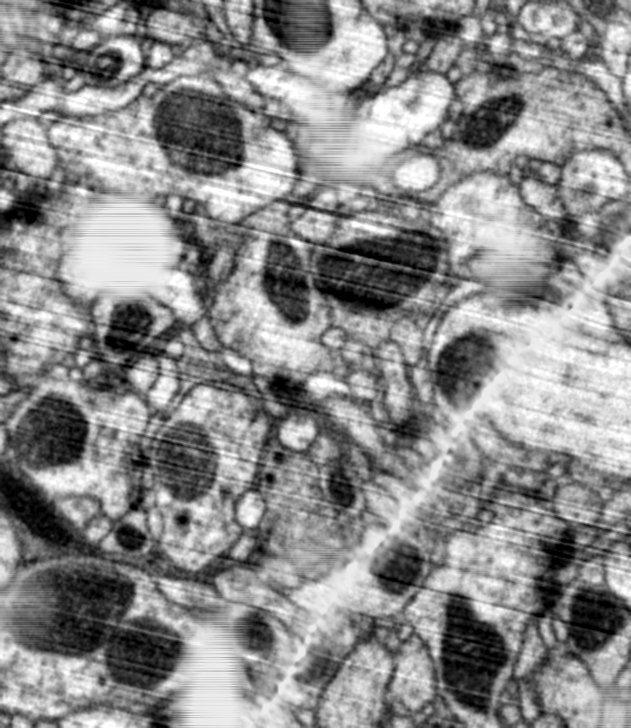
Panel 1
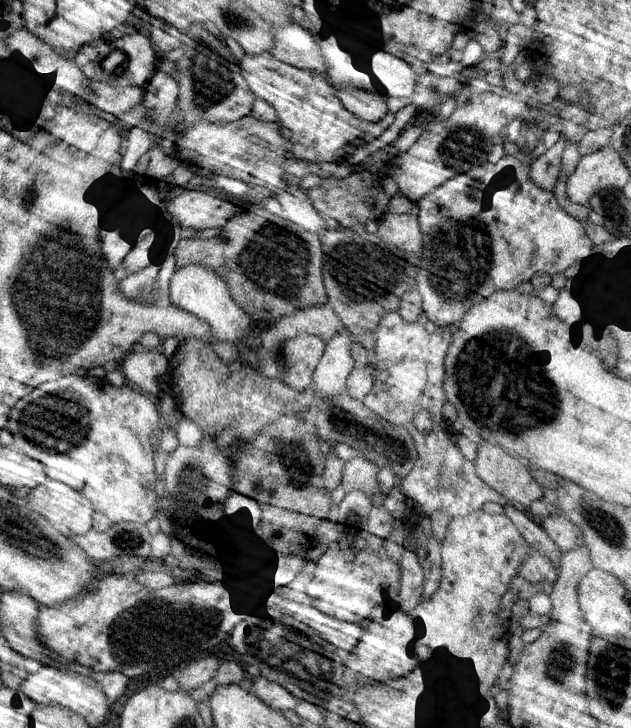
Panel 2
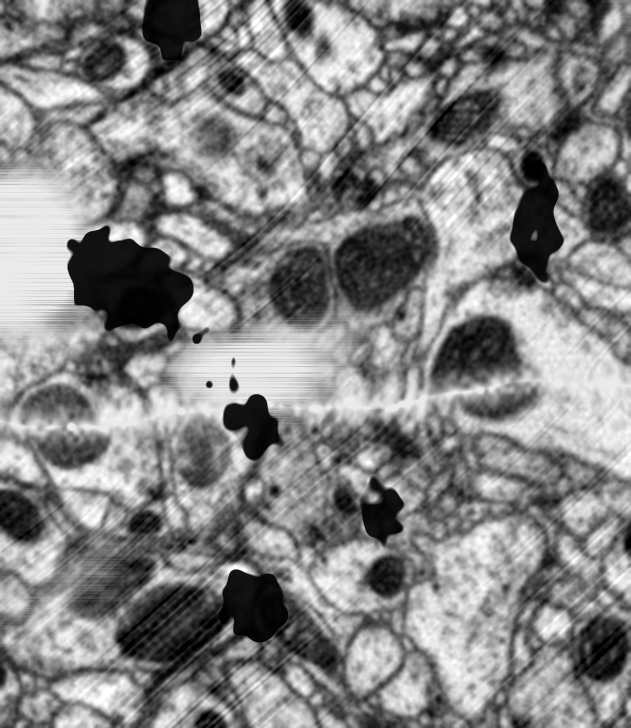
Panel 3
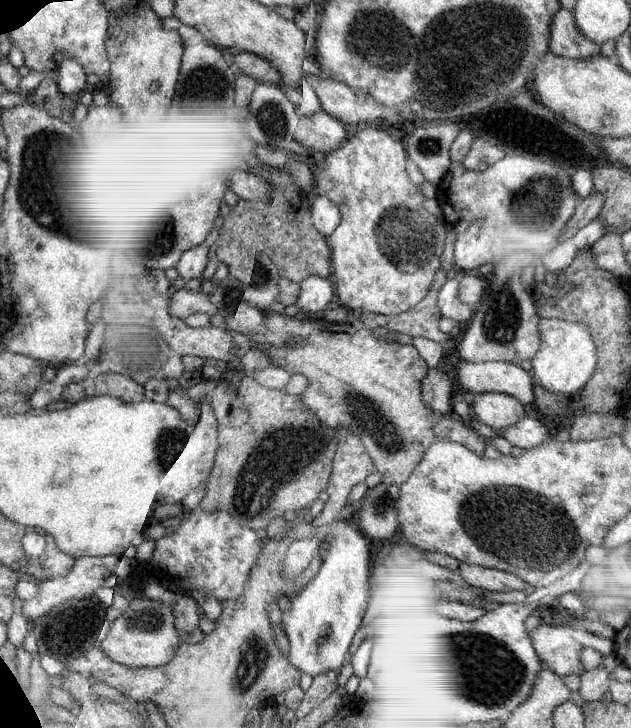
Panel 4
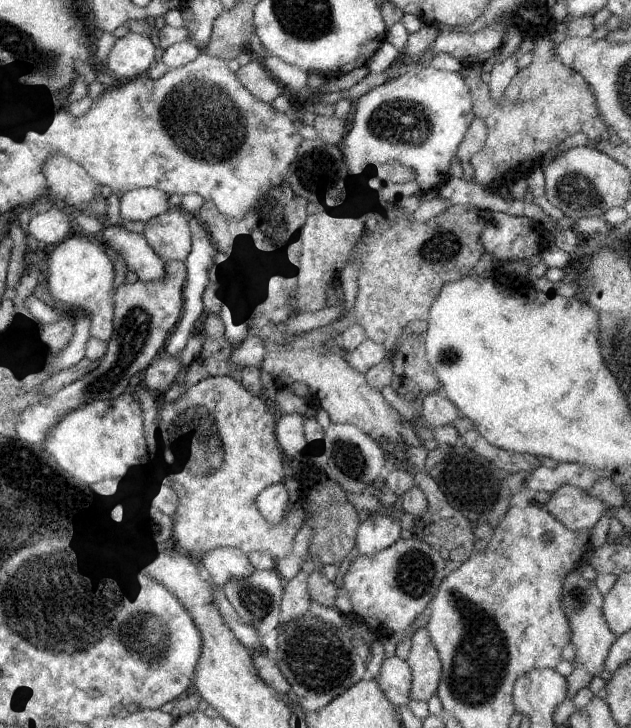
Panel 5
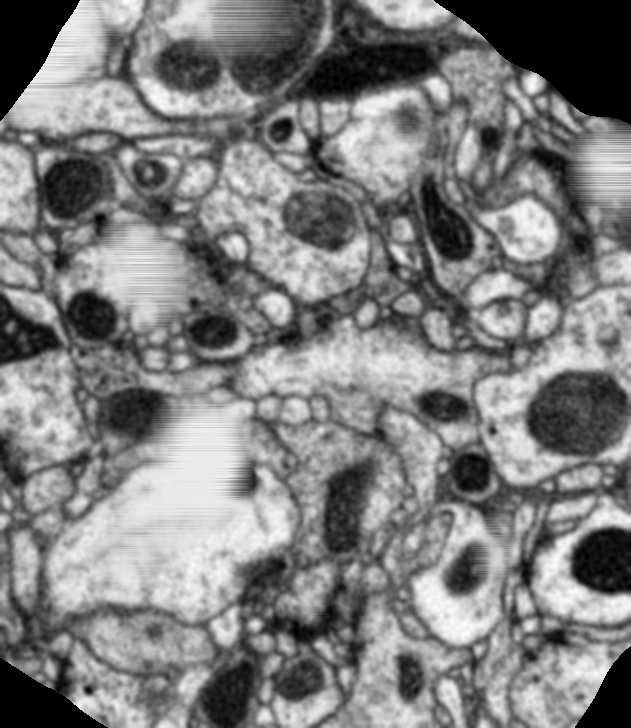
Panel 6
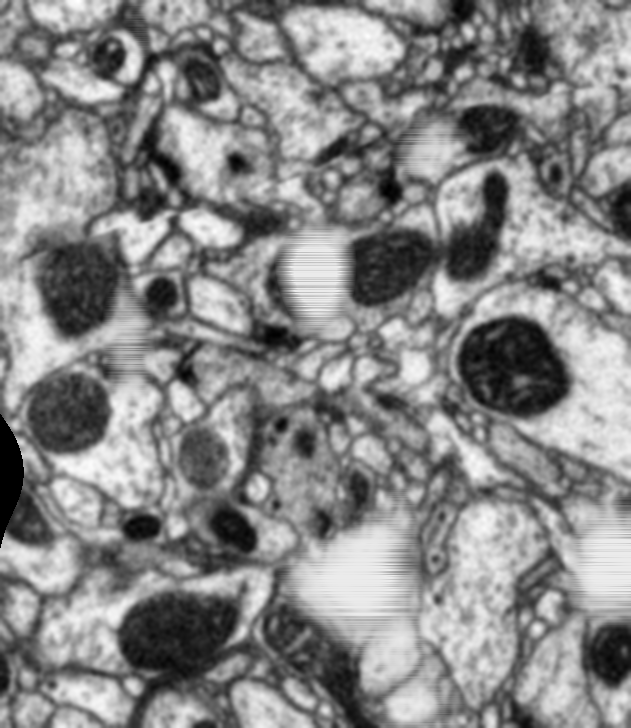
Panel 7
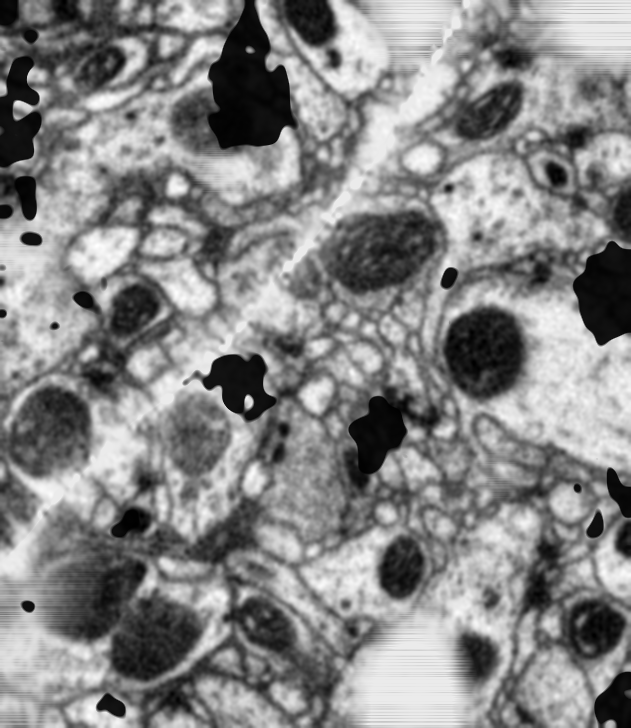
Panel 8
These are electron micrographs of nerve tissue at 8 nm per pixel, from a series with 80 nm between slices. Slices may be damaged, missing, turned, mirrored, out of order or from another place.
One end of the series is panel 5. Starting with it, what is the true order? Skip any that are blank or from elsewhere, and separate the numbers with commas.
5, 6, 4, 1, 8, 3, 7, 2

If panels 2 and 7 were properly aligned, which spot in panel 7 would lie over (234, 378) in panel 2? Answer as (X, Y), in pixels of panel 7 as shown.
(248, 371)

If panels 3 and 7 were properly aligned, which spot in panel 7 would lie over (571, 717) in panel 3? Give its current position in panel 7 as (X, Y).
(576, 707)

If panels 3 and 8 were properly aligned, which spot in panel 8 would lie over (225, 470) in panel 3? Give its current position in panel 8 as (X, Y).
(221, 454)

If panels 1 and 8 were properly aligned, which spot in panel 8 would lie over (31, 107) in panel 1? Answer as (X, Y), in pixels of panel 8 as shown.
(22, 109)

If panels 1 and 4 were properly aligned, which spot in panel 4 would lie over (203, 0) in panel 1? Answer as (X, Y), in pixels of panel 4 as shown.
(587, 647)

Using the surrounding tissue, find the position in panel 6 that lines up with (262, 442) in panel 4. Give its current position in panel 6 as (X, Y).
(331, 475)

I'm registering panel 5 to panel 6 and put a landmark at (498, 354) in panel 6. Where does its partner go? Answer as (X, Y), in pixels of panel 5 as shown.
(201, 222)

